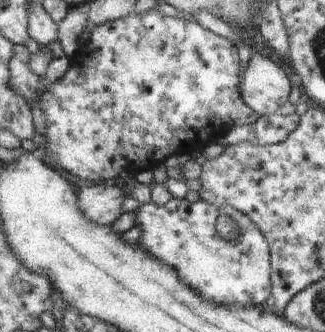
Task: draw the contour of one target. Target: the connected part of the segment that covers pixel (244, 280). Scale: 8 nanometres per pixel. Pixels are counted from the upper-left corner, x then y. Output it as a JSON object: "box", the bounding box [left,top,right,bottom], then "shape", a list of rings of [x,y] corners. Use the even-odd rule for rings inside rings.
{"box":[134,198,273,306],"shape":[[[173,198],[164,206],[149,201],[140,204],[134,212],[134,225],[140,228],[140,248],[174,268],[178,276],[196,290],[198,296],[210,304],[234,306],[265,305],[273,296],[271,280],[271,249],[267,237],[248,214],[224,206],[218,208],[208,200],[191,202],[187,198]],[[227,215],[241,224],[242,231],[234,240],[226,240],[216,232],[218,216]]]}

